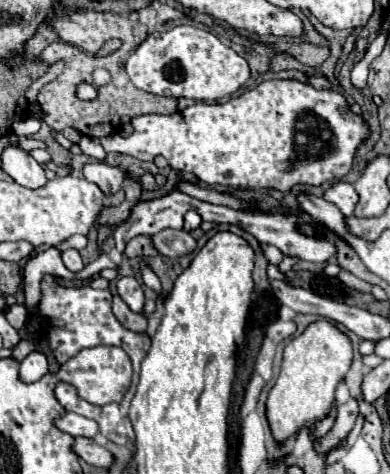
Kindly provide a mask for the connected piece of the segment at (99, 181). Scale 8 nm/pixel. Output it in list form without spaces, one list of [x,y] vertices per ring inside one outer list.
[[[86,164],[84,166],[84,178],[92,184],[96,184],[106,196],[112,196],[120,190],[124,182],[124,172],[118,166],[110,164]]]

